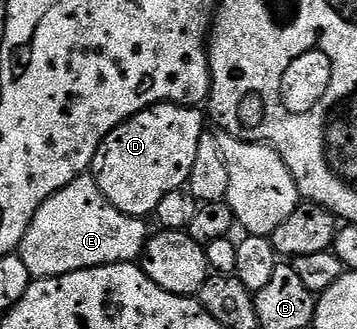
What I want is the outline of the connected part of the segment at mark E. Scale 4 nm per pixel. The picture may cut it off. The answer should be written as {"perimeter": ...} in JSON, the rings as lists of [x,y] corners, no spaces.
{"perimeter":[[[86,173],[78,175],[75,181],[56,191],[50,199],[43,201],[43,205],[37,208],[34,219],[20,243],[19,254],[23,265],[27,265],[34,280],[59,277],[112,263],[131,263],[140,260],[141,252],[149,242],[151,231],[150,228],[145,228],[145,223],[144,218],[115,209],[115,205],[111,205],[107,197],[103,197],[99,185],[95,185],[92,174]]]}

